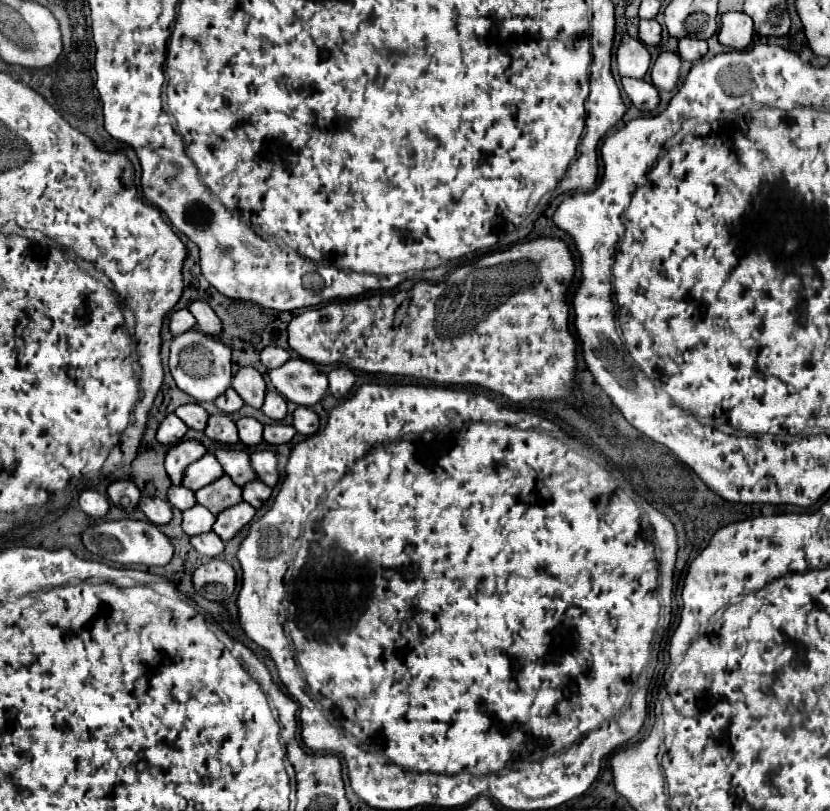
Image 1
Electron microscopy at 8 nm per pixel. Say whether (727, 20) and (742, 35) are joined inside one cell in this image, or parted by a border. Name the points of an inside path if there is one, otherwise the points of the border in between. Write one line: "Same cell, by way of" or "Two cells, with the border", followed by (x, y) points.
Same cell, by way of (733, 29)

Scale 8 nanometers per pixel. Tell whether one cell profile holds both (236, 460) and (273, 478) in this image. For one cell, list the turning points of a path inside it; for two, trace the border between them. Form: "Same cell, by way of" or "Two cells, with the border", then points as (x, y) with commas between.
Two cells, with the border (250, 453), (251, 465), (253, 466), (255, 473), (258, 475), (258, 480)

